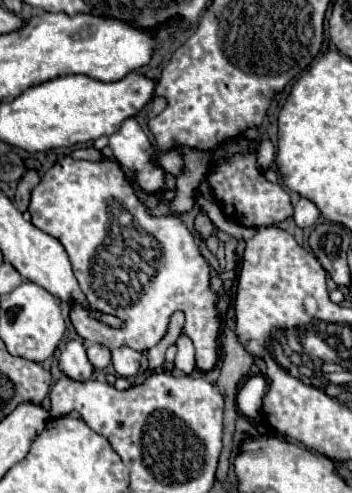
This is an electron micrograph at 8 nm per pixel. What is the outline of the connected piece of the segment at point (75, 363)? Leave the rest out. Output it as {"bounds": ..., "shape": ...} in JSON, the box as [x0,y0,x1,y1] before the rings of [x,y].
{"bounds":[58,340,94,382],"shape":[[[76,340],[68,342],[66,348],[62,350],[58,368],[64,376],[78,380],[78,382],[90,380],[92,372],[94,372],[94,366],[86,358],[86,346],[82,342],[76,342]]]}

